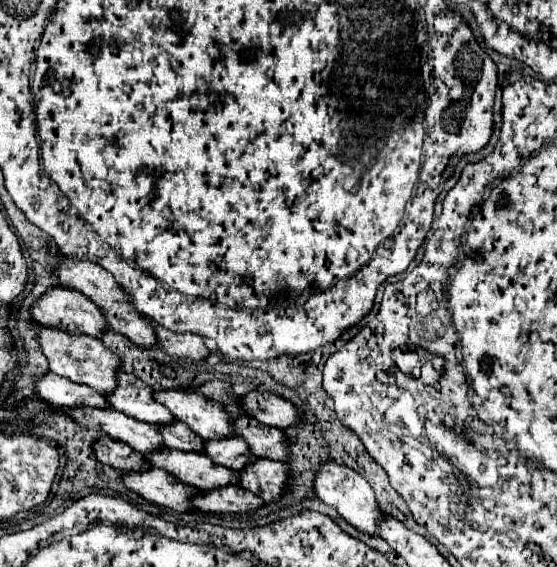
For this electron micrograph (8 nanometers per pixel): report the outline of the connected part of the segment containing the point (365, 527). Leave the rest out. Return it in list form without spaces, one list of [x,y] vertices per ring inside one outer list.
[[[337,462],[323,464],[315,480],[315,492],[327,506],[333,506],[339,512],[339,516],[359,532],[369,536],[379,534],[379,522],[383,518],[383,512],[375,500],[373,488],[365,484],[365,478],[361,478],[361,474],[357,474],[355,470],[349,470],[347,466]]]

